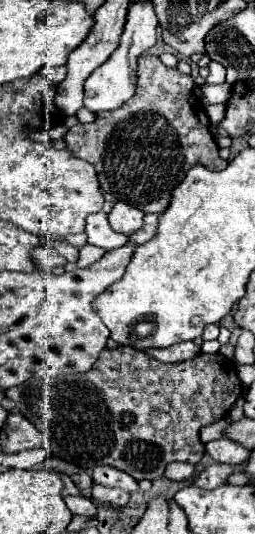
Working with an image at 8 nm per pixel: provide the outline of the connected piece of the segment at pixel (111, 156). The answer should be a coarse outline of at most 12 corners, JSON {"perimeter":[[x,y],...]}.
{"perimeter":[[138,58],[136,94],[72,126],[98,182],[160,214],[192,166],[222,170],[188,74]]}

